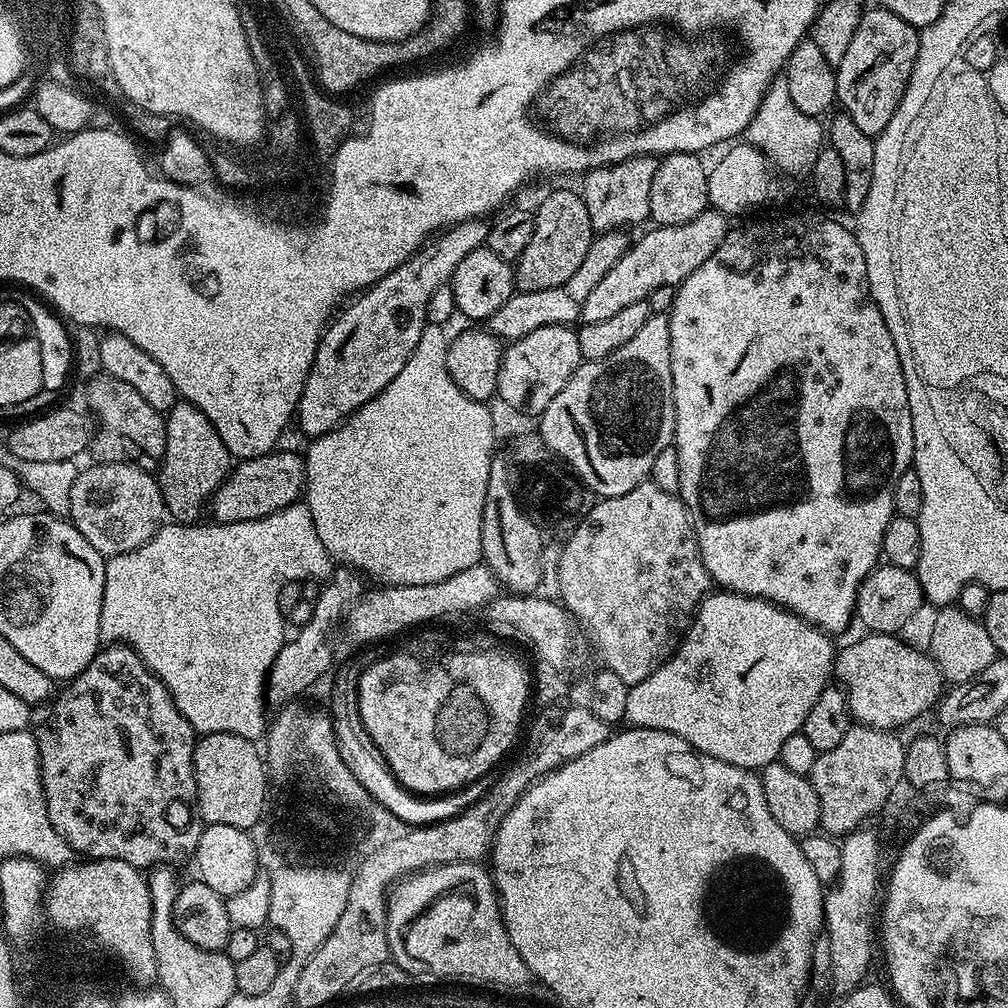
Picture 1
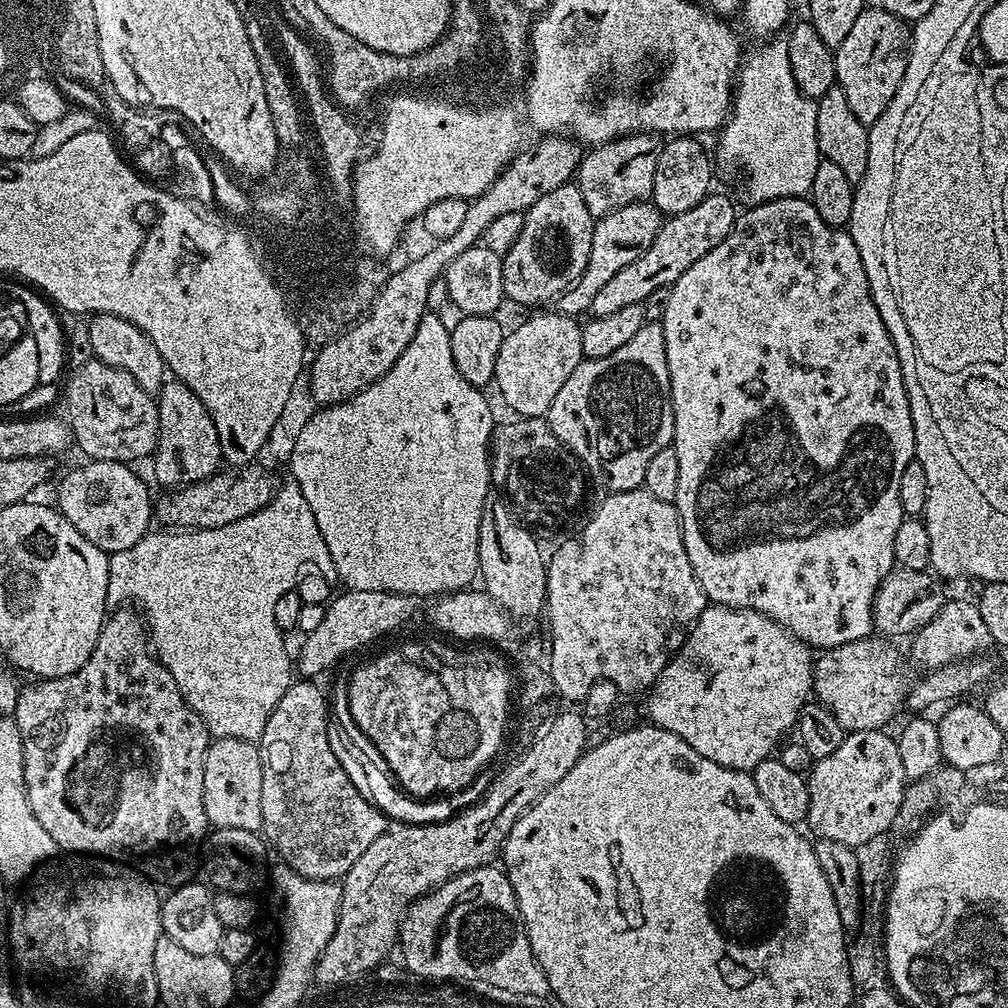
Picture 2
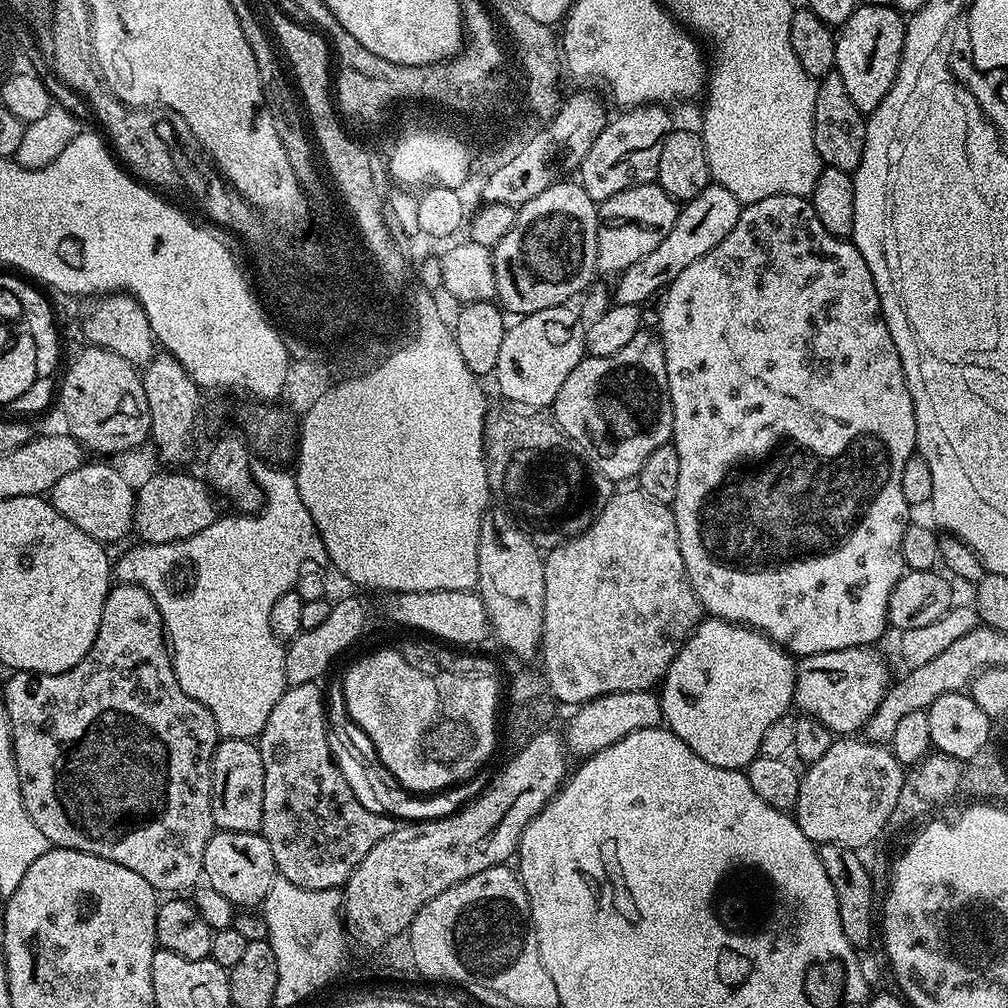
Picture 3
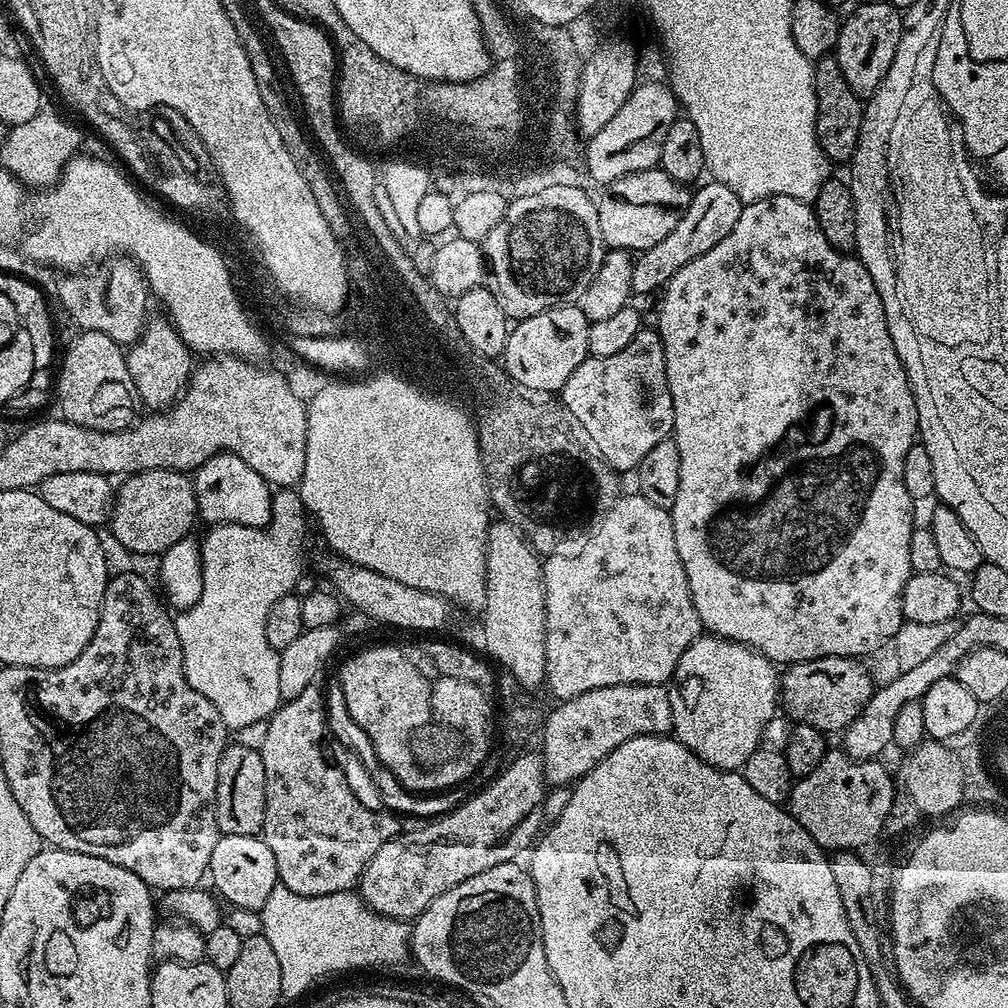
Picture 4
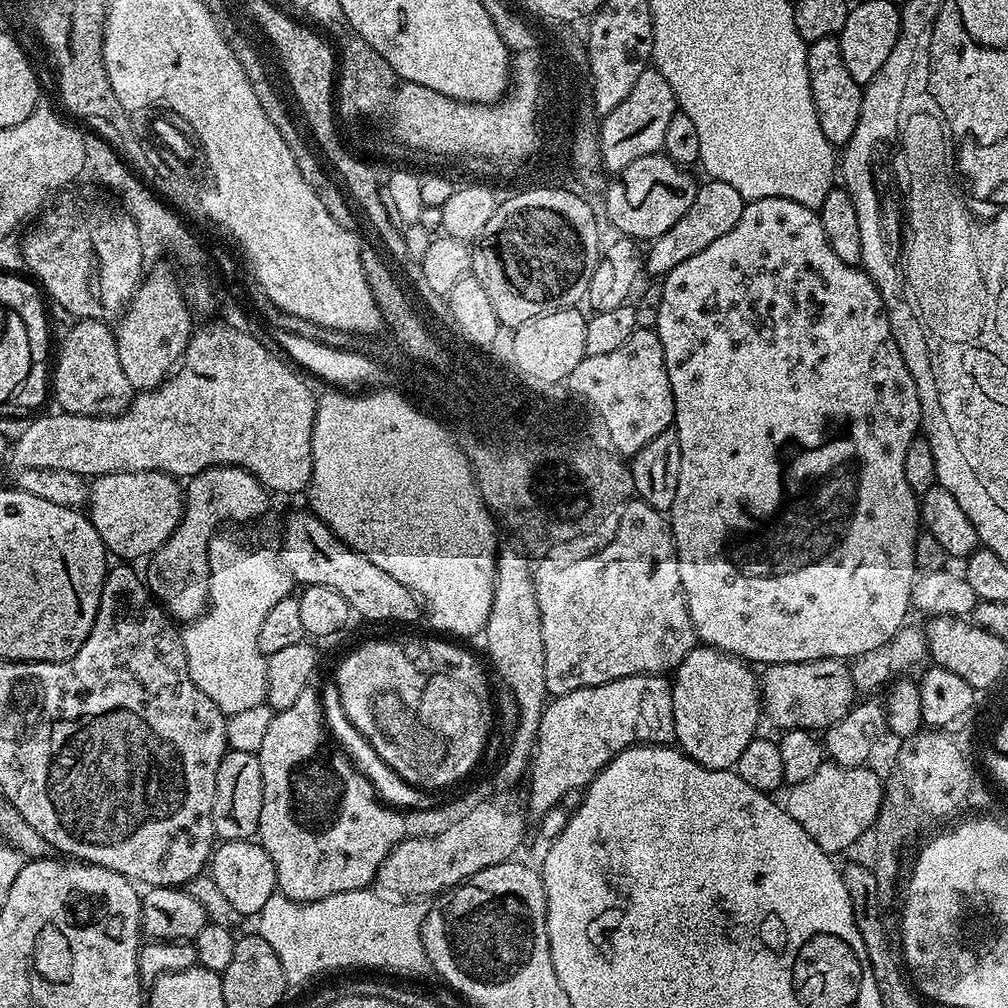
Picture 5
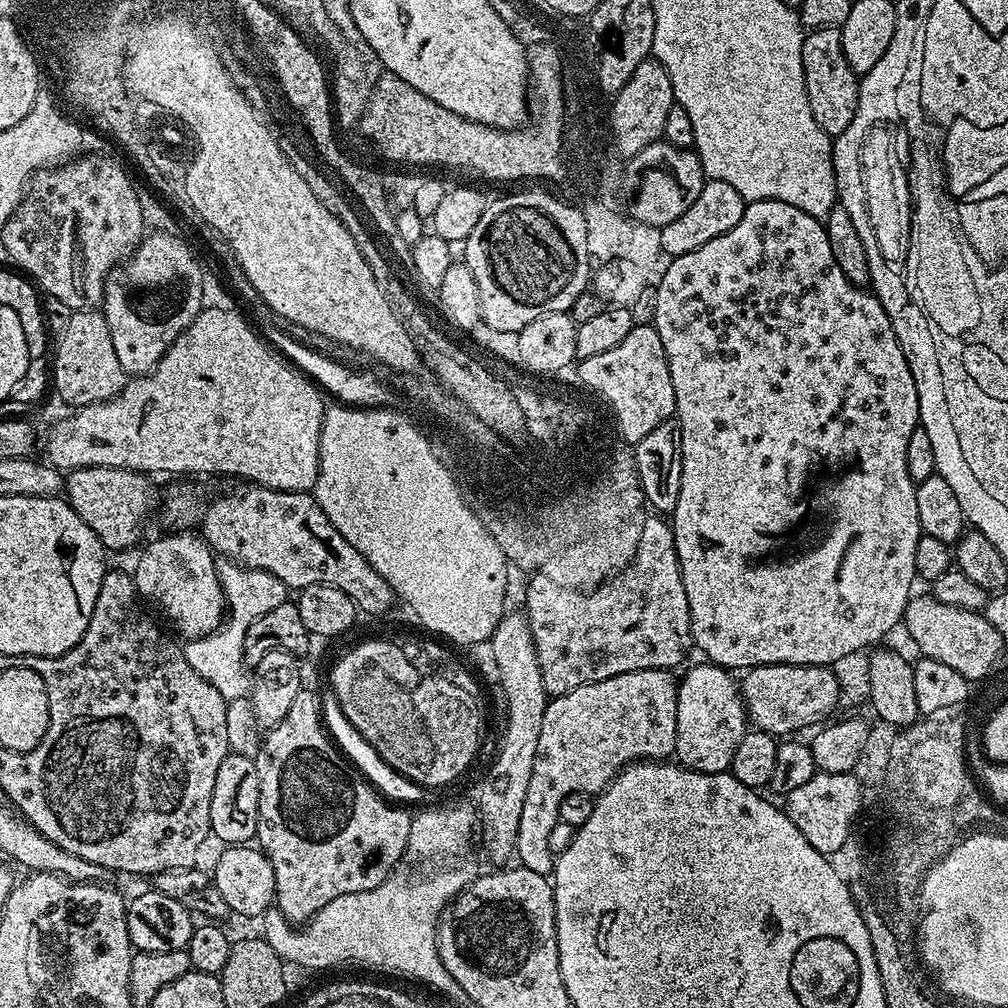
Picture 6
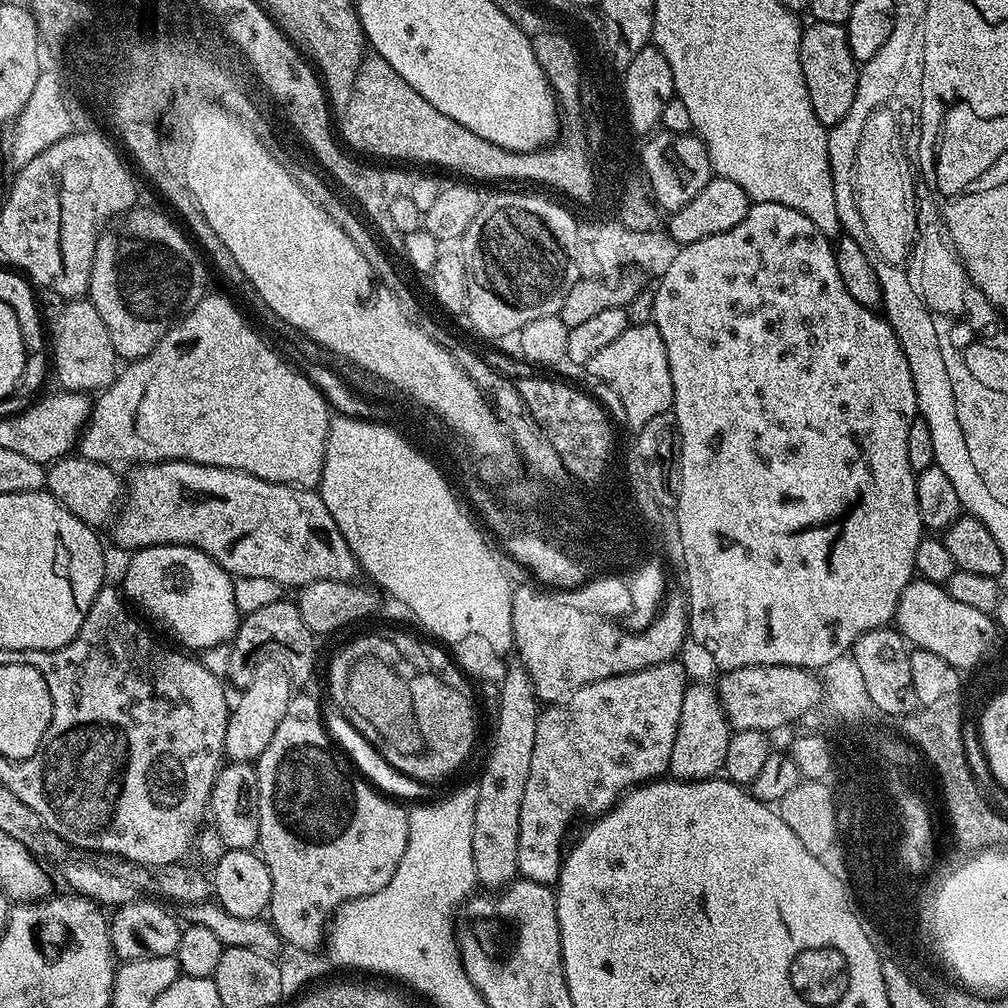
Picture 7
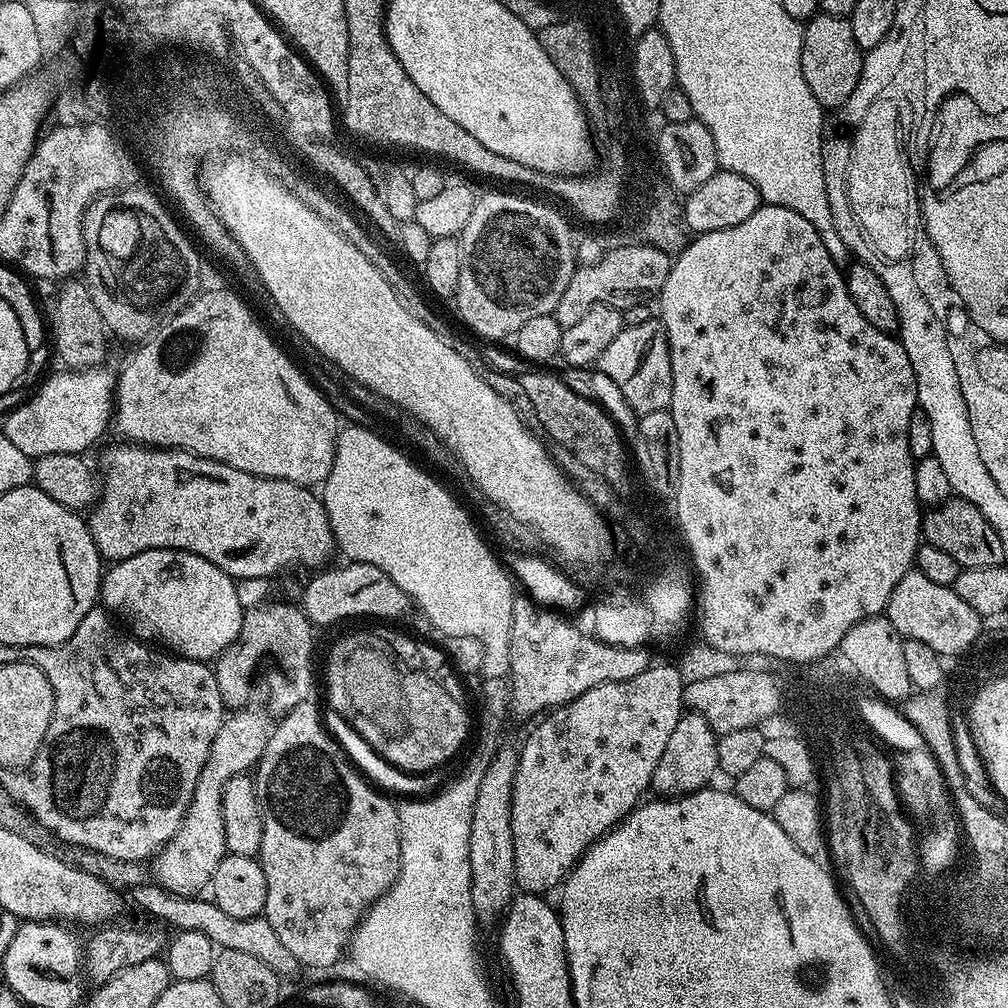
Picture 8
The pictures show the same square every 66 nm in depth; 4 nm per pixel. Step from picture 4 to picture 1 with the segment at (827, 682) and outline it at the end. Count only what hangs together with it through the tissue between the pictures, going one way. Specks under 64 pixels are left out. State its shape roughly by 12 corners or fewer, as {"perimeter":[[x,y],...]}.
{"perimeter":[[868,632],[834,656],[849,717],[900,730],[946,681],[927,651]]}

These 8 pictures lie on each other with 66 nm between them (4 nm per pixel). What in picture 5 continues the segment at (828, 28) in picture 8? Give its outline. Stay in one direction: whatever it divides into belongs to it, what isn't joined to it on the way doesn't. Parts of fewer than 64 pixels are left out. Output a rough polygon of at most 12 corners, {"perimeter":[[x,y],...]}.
{"perimeter":[[839,39],[806,54],[818,126],[833,146],[850,142],[864,88],[842,62]]}

